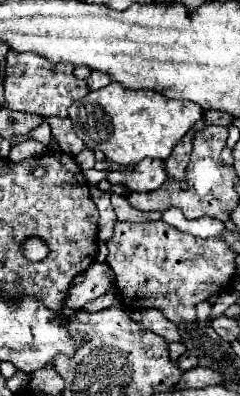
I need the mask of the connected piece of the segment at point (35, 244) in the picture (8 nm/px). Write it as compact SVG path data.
M28 237L22 243L22 253L30 261L42 261L46 257L46 253L48 253L48 247L42 243L40 237Z

